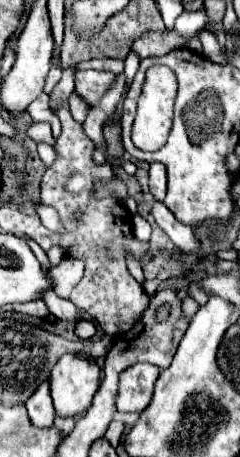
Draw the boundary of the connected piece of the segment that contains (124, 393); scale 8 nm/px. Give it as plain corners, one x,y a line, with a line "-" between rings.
134,364
120,374
116,408
118,412
142,412
150,400
158,368
150,364

